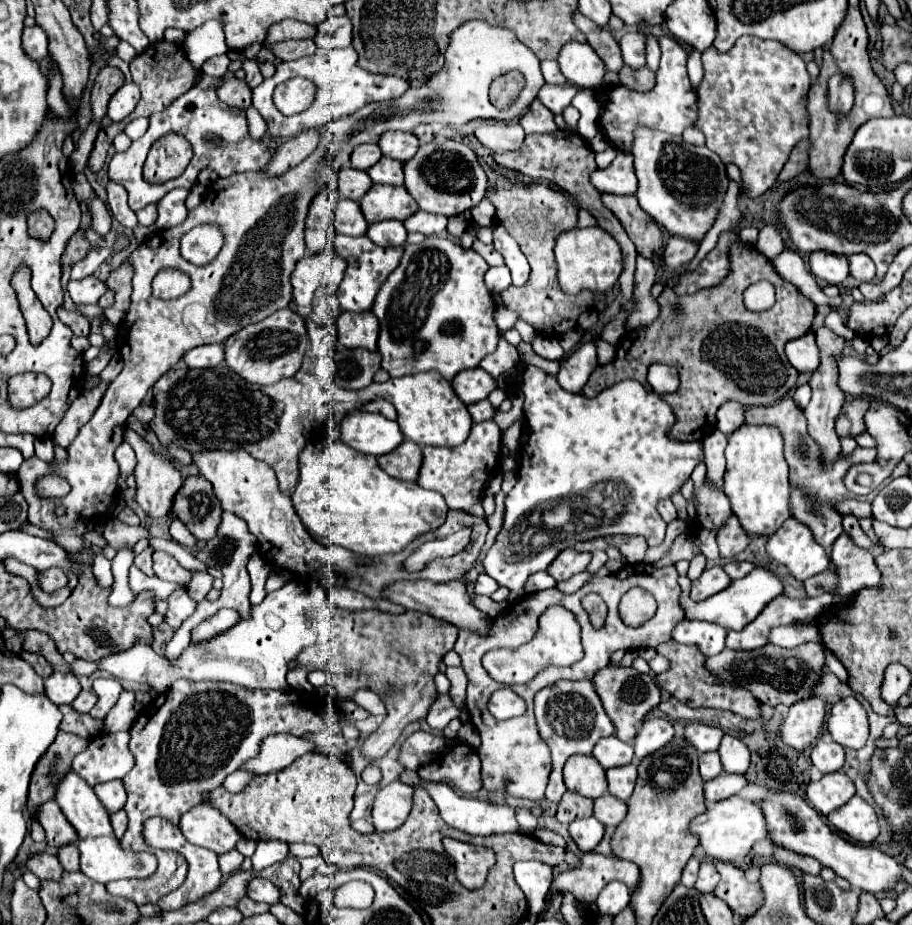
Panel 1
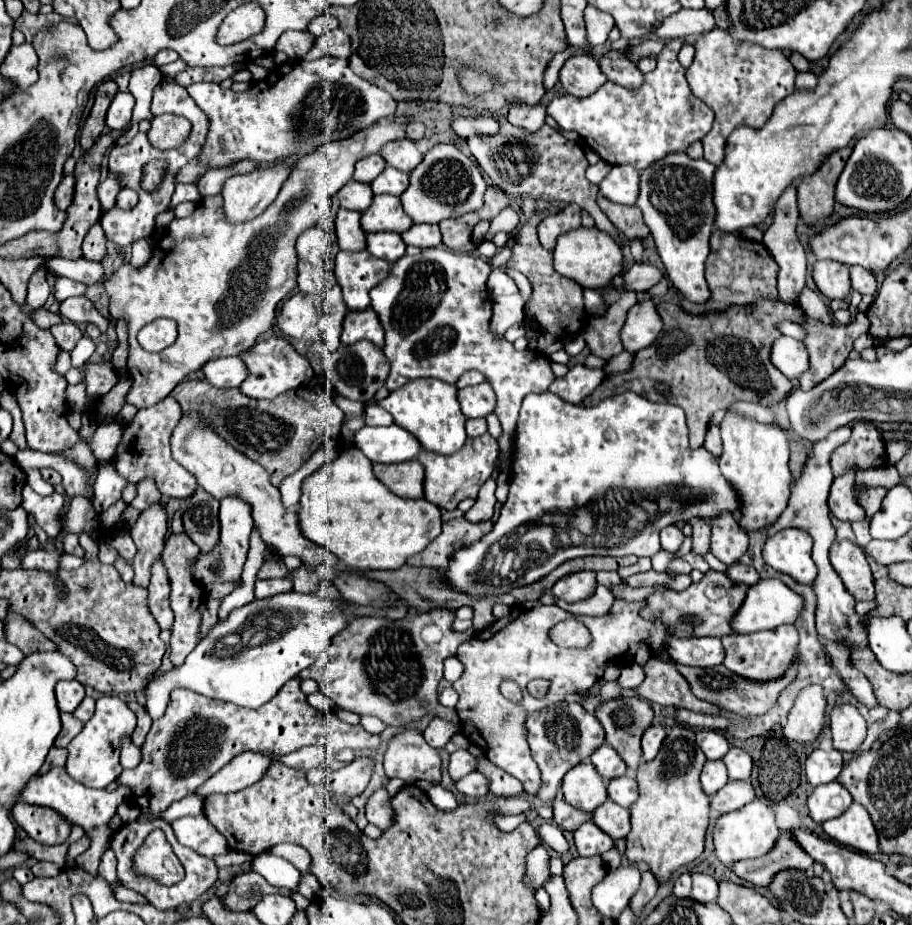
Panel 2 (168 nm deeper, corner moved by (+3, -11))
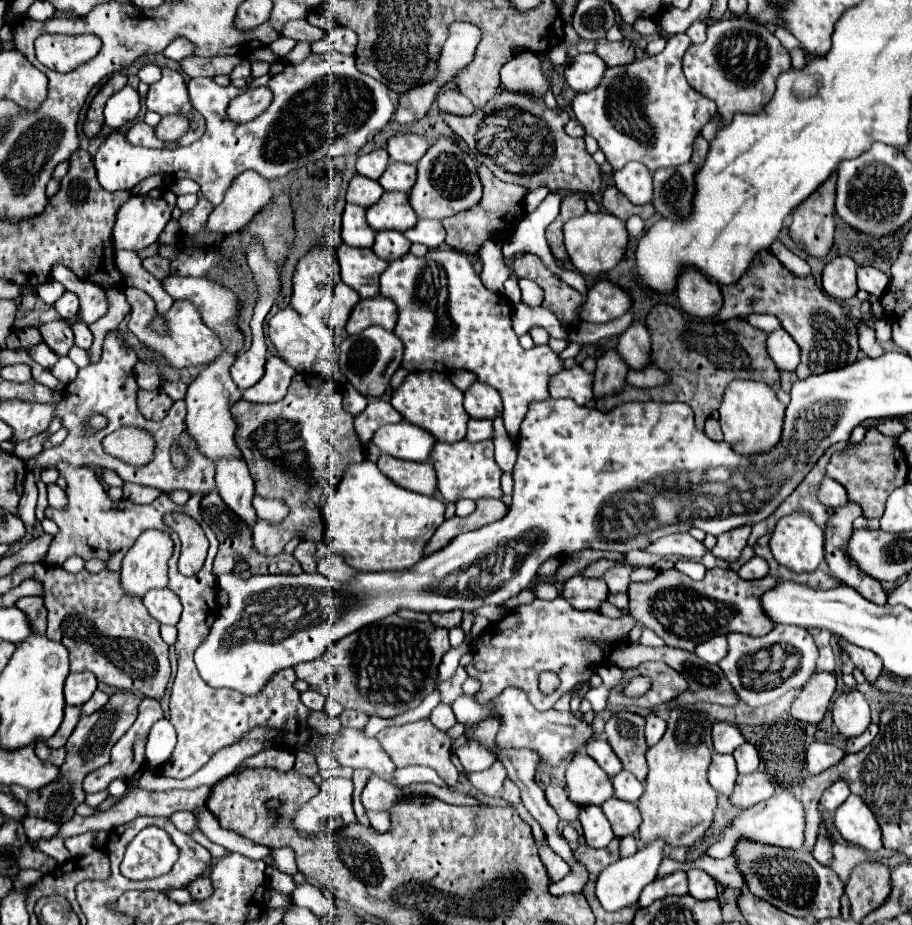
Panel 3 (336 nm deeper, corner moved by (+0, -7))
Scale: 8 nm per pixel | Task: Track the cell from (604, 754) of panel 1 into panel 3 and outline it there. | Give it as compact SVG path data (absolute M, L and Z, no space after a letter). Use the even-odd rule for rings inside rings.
M603 738L591 740L585 750L587 750L587 754L589 754L611 778L623 770L619 758L615 756L615 752L613 752L613 748L609 746L607 740L603 740Z

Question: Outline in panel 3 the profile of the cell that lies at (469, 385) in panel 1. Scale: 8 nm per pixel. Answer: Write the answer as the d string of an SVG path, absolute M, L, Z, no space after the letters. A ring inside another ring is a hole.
M475 382L465 392L465 412L477 420L481 420L481 418L493 420L493 418L501 416L503 406L501 406L499 392L487 384Z

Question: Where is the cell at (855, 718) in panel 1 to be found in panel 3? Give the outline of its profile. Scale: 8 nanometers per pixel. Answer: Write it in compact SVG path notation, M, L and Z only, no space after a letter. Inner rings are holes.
M849 690L833 702L833 724L845 738L863 734L869 722L869 704L859 690Z

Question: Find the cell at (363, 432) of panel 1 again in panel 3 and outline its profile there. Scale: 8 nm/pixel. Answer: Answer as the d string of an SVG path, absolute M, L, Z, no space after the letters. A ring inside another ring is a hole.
M403 420L397 424L381 426L375 432L373 442L381 448L381 452L389 456L413 462L425 462L429 460L429 454L437 440L433 440L433 436L429 436L429 432L425 432L423 428L417 428Z

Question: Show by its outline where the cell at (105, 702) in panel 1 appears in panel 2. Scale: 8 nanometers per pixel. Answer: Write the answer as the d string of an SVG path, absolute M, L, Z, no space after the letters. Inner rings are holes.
M120 696L98 698L94 716L84 724L84 730L68 744L70 756L68 756L68 762L66 762L66 772L76 782L80 782L88 788L106 788L122 772L120 738L124 734L132 734L134 726L136 726L136 716Z

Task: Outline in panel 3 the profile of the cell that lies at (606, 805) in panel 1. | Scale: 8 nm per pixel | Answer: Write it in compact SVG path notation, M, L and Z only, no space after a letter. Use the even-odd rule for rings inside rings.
M609 798L605 804L601 804L607 820L611 822L611 828L617 838L625 838L629 834L635 834L641 824L641 814L633 802L625 802L619 798Z

